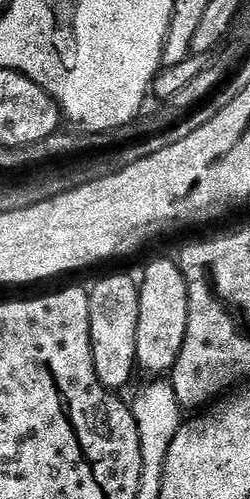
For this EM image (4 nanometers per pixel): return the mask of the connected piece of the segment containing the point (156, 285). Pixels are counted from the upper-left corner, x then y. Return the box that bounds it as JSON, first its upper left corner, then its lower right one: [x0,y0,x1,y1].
[135,260,193,378]

